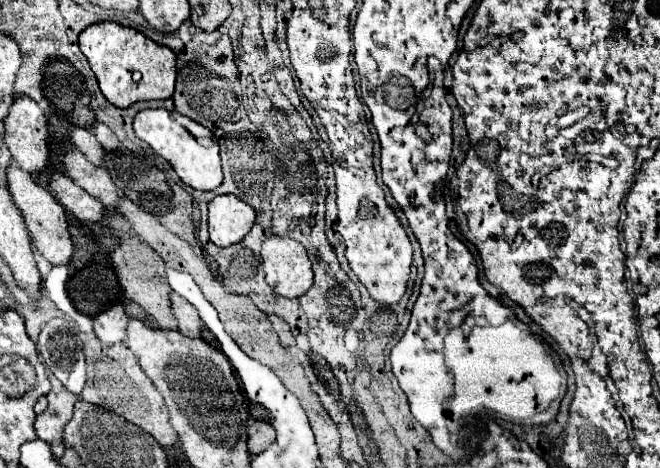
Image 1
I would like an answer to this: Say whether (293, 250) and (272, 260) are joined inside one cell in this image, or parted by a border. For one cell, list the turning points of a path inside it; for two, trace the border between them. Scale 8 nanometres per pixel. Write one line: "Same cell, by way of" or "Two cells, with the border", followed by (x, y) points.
Same cell, by way of (281, 251)

